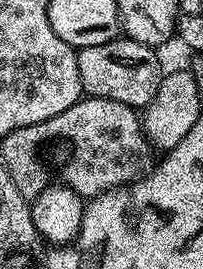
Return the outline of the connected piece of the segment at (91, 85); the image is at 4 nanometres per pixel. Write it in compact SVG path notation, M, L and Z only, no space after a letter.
M117 38L102 46L86 46L79 49L76 54L78 58L78 78L82 78L82 86L88 96L122 102L131 108L143 110L152 101L154 94L158 94L162 69L160 69L160 60L156 55L158 55L157 49L148 48L142 42L127 38Z

